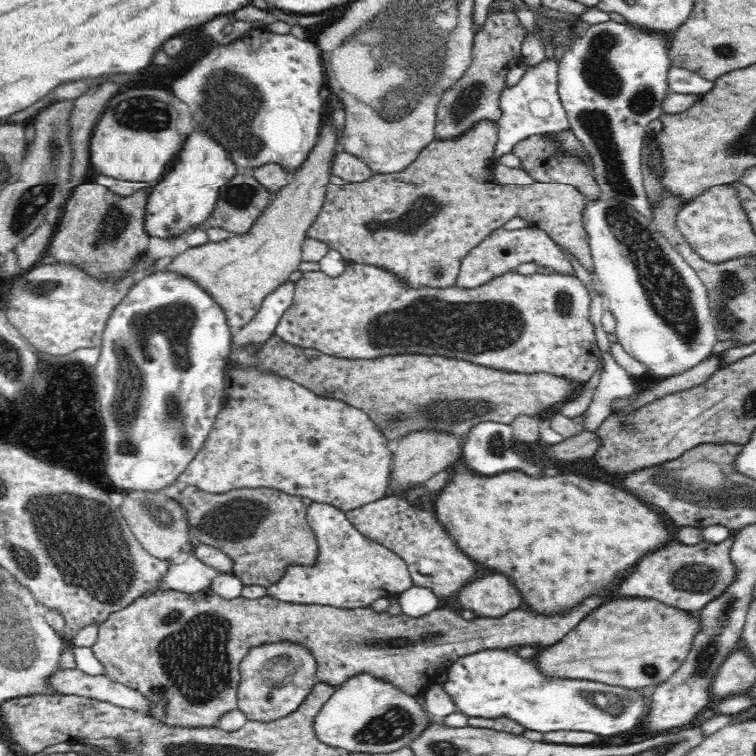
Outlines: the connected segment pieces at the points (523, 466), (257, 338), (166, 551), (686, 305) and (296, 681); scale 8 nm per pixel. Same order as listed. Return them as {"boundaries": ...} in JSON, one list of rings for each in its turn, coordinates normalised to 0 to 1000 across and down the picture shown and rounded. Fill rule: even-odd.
{"boundaries":[[[[635,557],[618,571],[610,586],[610,599],[614,601],[616,618],[634,628],[655,628],[667,623],[687,622],[698,630],[714,632],[718,620],[704,611],[693,610],[680,598],[680,583],[676,562],[659,557]]],[[[378,370],[365,381],[360,389],[354,389],[347,399],[339,418],[325,431],[307,439],[306,460],[328,460],[328,458],[347,458],[349,450],[356,450],[370,426],[377,410],[384,407],[390,385],[390,376]]],[[[198,649],[161,652],[160,679],[188,725],[212,741],[230,738],[241,728],[241,722],[249,718],[251,704],[249,687],[237,660],[225,660],[218,653],[204,653]]],[[[796,258],[791,265],[775,269],[770,296],[779,315],[786,347],[783,364],[798,384],[802,407],[811,413],[816,423],[813,442],[825,463],[848,479],[860,497],[881,501],[918,487],[942,470],[948,439],[934,380],[896,329],[886,327],[886,319],[868,304],[865,295],[837,272]]],[[[362,849],[331,857],[316,880],[315,934],[327,952],[360,955],[397,937],[419,897],[421,878],[410,858],[388,849]]]]}

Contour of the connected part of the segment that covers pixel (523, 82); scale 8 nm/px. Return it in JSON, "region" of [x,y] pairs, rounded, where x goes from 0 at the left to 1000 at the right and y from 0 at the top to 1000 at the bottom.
{"region":[[[733,75],[720,77],[709,87],[697,87],[688,107],[680,114],[668,114],[661,123],[660,139],[663,159],[659,163],[659,187],[655,194],[657,216],[665,205],[677,204],[680,193],[690,185],[708,179],[730,180],[738,175],[751,175],[755,171],[751,155],[738,124],[738,82]]]}

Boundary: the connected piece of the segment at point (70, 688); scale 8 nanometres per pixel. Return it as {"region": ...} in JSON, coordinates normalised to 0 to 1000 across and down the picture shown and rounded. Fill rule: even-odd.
{"region":[[[102,884],[90,888],[81,886],[69,892],[62,905],[70,915],[78,915],[78,918],[98,918],[122,926],[144,929],[188,943],[202,938],[202,929],[198,929],[179,910],[169,910],[157,902],[148,902],[139,893],[116,894]]]}

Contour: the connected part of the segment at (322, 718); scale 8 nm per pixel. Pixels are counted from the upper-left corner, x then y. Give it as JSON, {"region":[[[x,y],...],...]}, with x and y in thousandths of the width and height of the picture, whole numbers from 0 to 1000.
{"region":[[[479,892],[450,905],[415,950],[418,975],[434,987],[460,995],[517,996],[541,988],[567,960],[571,947],[561,935],[558,917],[534,918],[520,905]]]}

